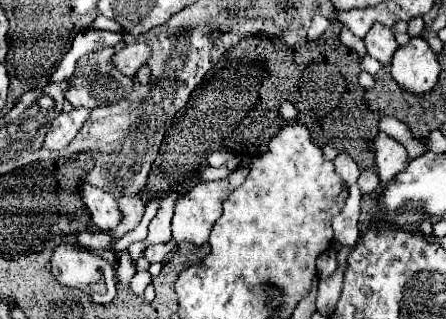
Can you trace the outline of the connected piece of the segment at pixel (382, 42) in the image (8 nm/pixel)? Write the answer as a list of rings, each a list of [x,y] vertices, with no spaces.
[[[381,24],[373,26],[373,30],[369,30],[369,34],[365,36],[365,46],[367,46],[369,56],[379,60],[383,66],[387,66],[391,62],[395,50],[399,48],[393,32]]]

